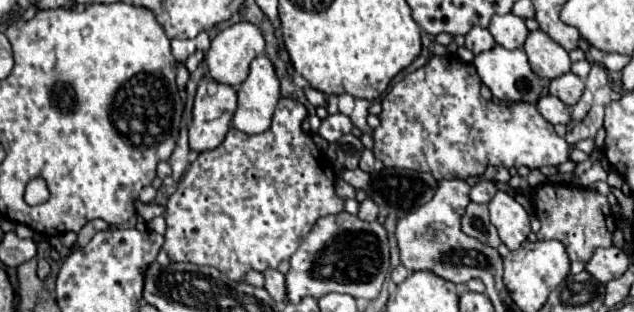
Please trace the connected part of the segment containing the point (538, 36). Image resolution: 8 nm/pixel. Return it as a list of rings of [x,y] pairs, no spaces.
[[[543,30],[531,32],[523,50],[529,56],[533,72],[545,80],[559,78],[571,70],[571,60],[565,48],[553,42]]]

